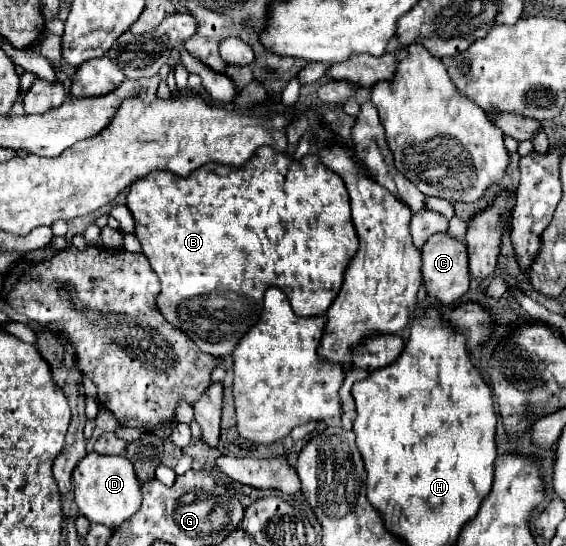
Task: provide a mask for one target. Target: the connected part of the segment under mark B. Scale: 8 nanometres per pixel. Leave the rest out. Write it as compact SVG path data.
M306 109L287 127L286 153L262 147L248 163L248 169L210 163L196 169L186 179L174 173L154 171L130 187L128 209L136 221L136 237L142 243L142 253L162 281L158 309L168 323L182 329L202 351L214 357L230 355L252 323L258 321L268 287L282 289L294 313L302 317L324 315L342 287L350 257L358 251L344 181L334 171L326 169L318 155L306 155L298 161L293 157L306 131L312 133L313 142L320 147L335 138L316 111Z

